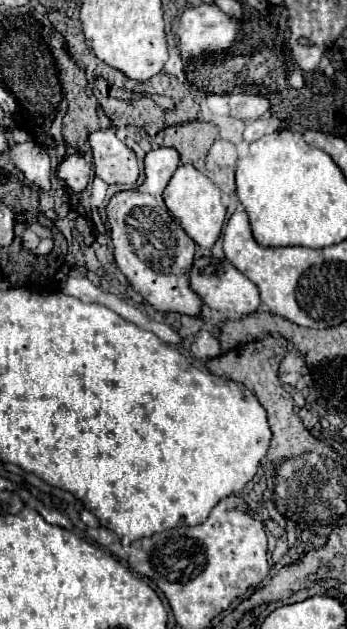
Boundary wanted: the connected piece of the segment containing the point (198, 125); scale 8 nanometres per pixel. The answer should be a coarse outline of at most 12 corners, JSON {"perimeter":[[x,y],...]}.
{"perimeter":[[197,119],[161,129],[153,141],[175,147],[181,163],[203,169],[217,125]]}

